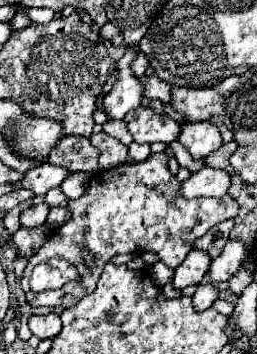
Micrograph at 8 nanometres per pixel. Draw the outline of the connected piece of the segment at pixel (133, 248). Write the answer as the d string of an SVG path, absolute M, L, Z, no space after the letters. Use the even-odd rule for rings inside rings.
M165 152L149 154L149 158L141 164L121 164L117 168L96 172L91 177L85 194L69 202L73 218L61 228L53 230L49 242L45 242L39 252L29 258L29 264L21 278L27 302L31 306L74 306L83 296L95 290L103 266L115 254L141 254L151 250L159 254L159 258L169 268L175 270L193 250L197 238L201 238L219 222L235 218L239 212L239 204L229 194L221 198L187 200L177 192L177 188L181 188L181 182L169 172L169 156ZM83 248L87 248L95 256L95 268L91 272L83 264ZM53 256L69 260L77 268L80 278L65 284L61 289L33 292L29 288L29 276L33 268Z

